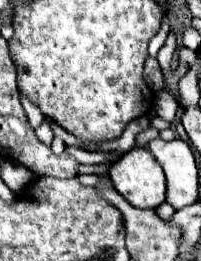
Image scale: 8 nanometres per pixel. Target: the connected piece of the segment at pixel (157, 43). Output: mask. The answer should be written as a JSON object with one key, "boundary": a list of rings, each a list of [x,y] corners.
{"boundary":[[[164,16],[161,22],[160,31],[149,42],[148,53],[150,56],[155,58],[157,57],[159,50],[162,48],[167,39],[169,31],[170,21],[166,16]]]}

